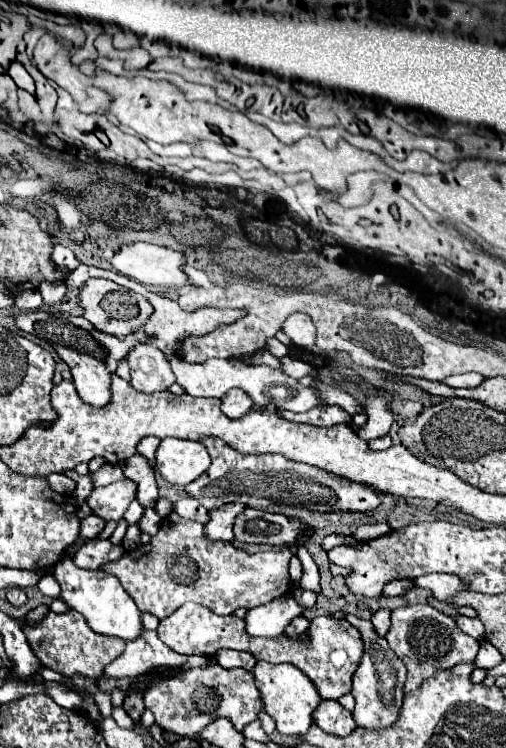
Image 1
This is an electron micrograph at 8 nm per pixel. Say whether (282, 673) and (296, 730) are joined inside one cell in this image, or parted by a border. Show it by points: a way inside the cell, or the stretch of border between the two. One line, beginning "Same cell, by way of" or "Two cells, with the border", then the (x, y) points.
Same cell, by way of (297, 701)

